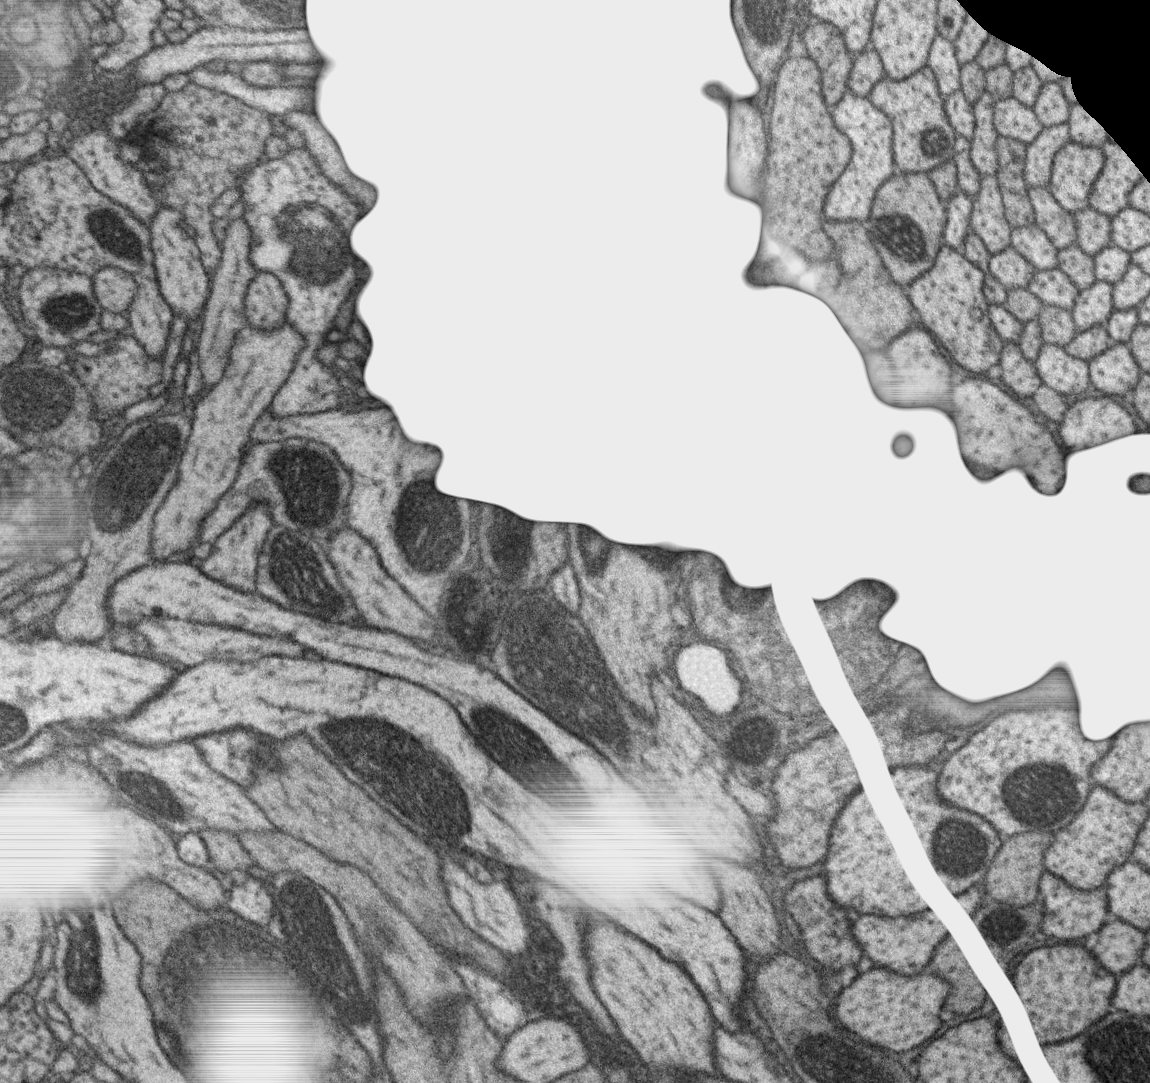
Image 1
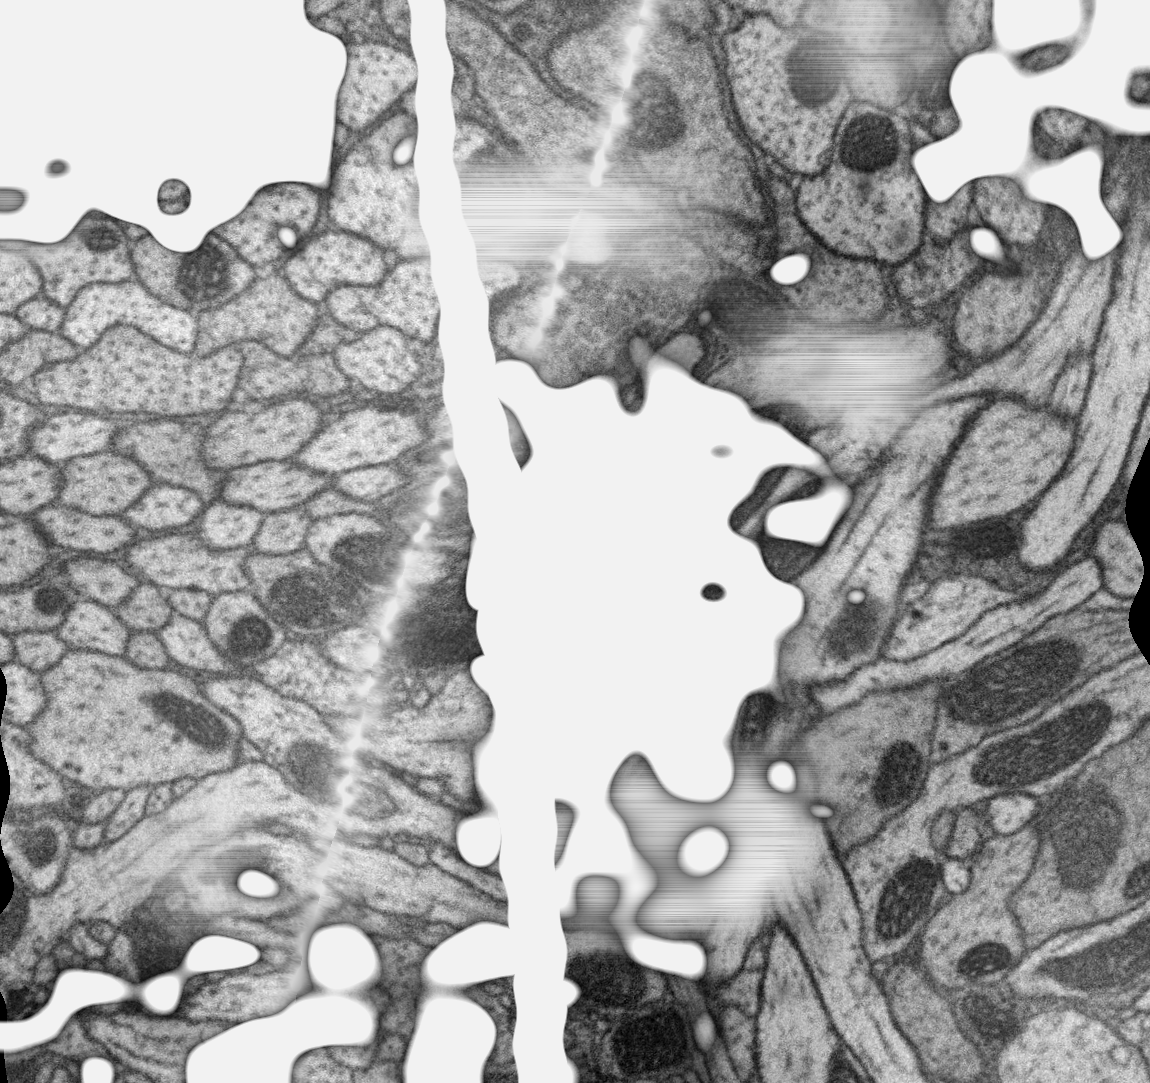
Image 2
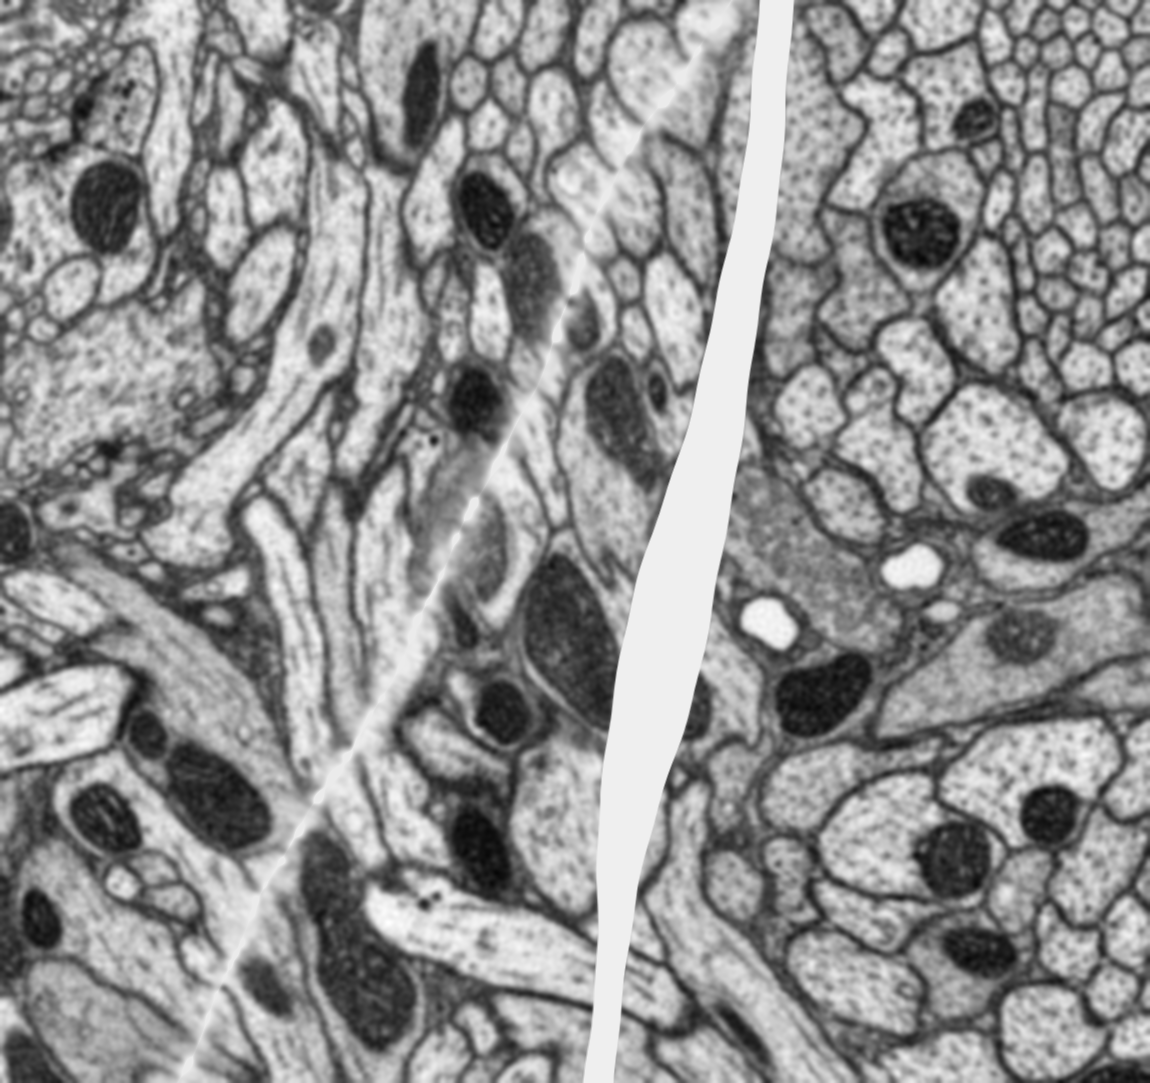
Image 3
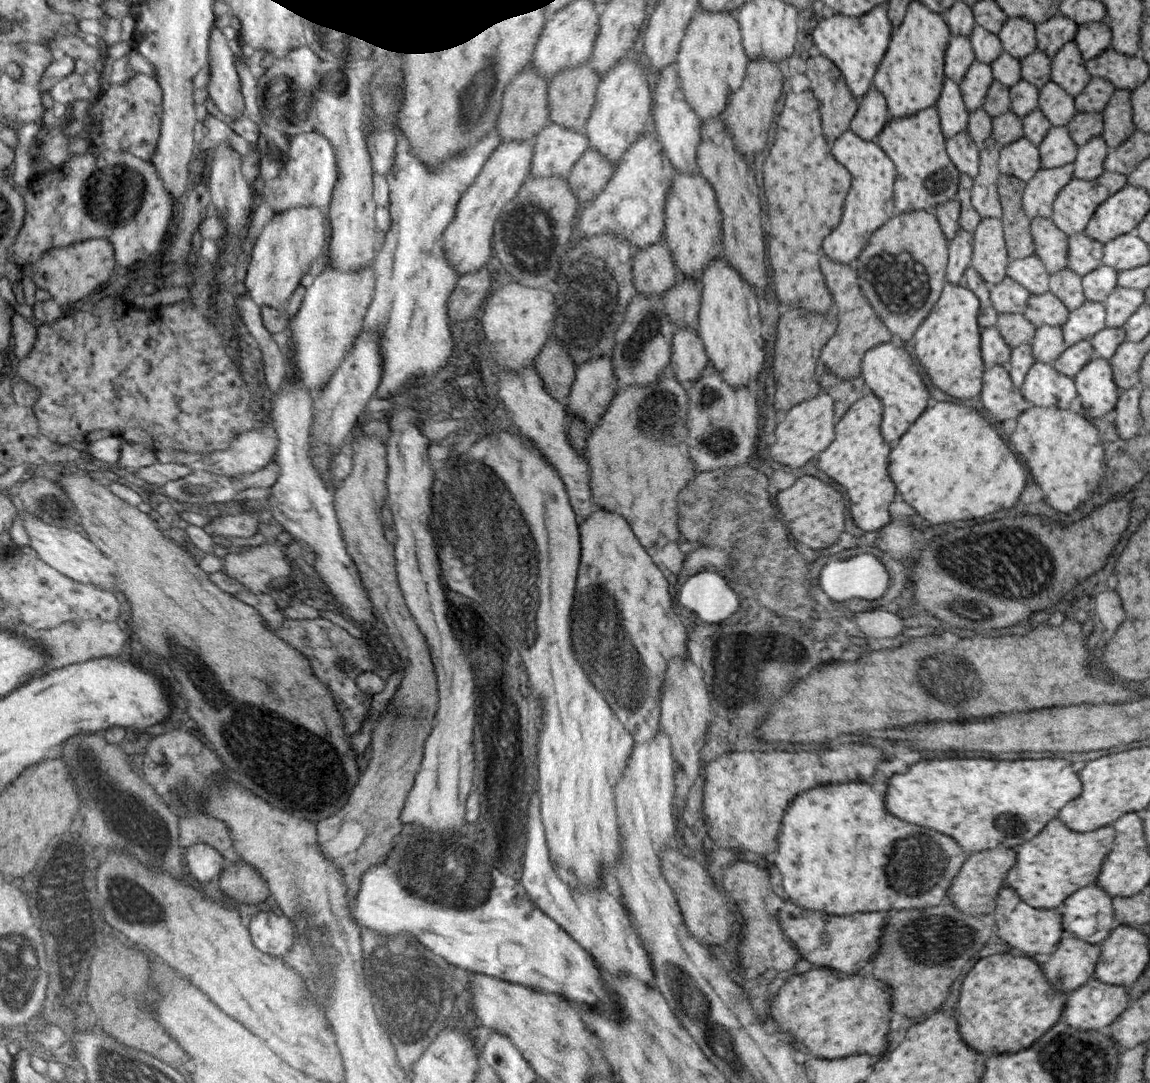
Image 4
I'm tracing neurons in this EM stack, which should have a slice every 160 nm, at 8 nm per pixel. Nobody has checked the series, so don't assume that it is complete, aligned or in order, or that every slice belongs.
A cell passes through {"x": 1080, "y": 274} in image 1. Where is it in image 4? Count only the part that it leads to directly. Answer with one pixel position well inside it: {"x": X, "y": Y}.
{"x": 1066, "y": 283}

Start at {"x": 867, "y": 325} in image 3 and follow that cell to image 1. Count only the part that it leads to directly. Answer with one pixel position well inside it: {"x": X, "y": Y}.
{"x": 874, "y": 304}

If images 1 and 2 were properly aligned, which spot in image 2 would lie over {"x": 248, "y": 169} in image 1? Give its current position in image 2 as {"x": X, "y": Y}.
{"x": 188, "y": 924}

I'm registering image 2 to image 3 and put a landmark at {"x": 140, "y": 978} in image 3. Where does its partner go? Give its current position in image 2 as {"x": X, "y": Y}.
{"x": 1045, "y": 853}

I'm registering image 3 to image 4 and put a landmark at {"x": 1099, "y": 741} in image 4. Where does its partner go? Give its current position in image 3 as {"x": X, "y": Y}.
{"x": 1124, "y": 705}

